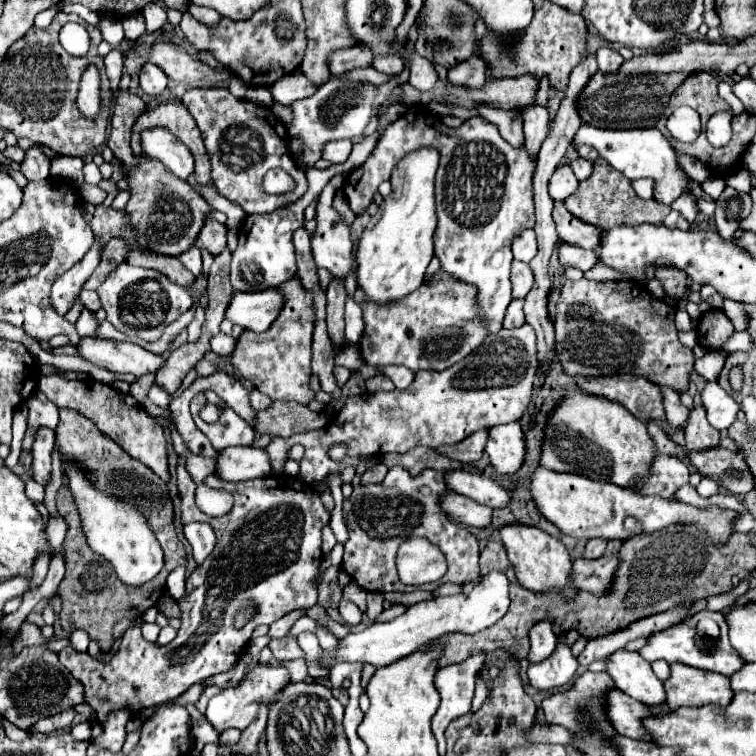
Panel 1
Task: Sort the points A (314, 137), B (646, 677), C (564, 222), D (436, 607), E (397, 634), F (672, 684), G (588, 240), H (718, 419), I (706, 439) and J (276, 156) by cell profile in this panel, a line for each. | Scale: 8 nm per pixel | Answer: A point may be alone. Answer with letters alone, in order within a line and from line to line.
A
B
C G
D E
F
H
I
J

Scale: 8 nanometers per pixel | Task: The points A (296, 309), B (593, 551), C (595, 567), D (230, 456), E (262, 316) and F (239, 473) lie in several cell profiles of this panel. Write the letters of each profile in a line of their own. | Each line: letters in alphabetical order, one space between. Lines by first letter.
A
B
C
D F
E

